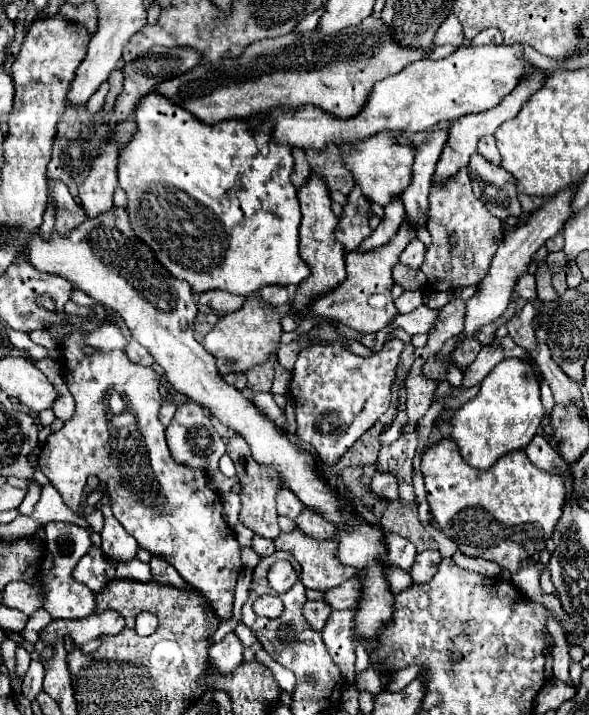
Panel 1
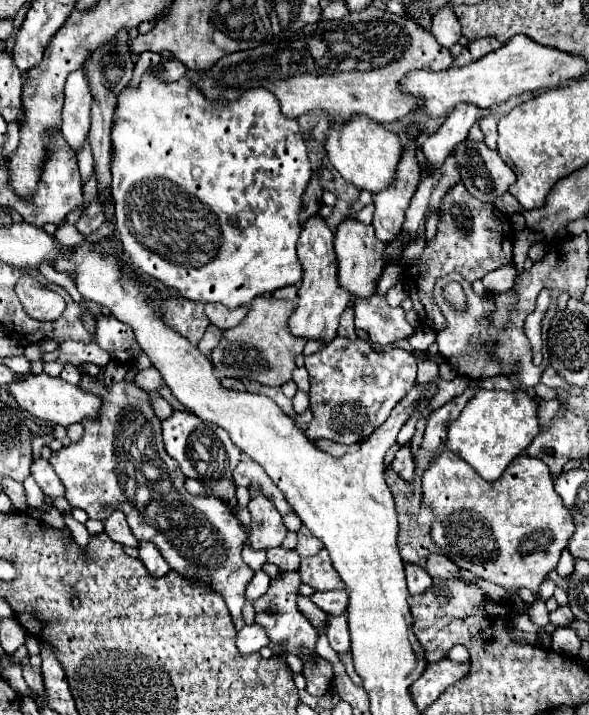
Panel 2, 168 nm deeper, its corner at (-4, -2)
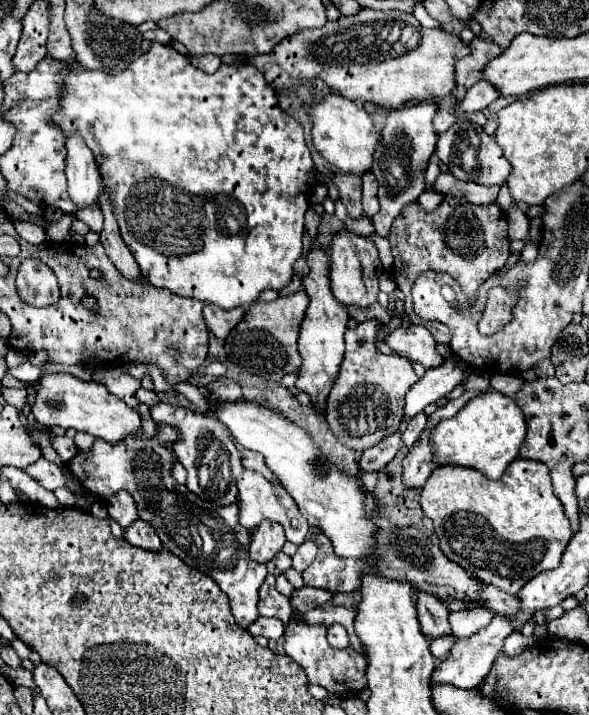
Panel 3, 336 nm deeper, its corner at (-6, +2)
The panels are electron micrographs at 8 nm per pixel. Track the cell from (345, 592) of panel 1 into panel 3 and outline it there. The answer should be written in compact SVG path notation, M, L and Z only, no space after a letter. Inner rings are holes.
M300 588L300 590L294 590L292 596L290 596L290 606L294 612L308 612L312 610L314 606L320 606L324 602L328 602L334 594L328 592L328 590L316 590L316 588Z

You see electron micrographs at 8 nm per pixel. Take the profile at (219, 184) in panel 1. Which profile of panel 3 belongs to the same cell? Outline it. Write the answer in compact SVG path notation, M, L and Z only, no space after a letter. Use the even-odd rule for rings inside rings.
M152 42L148 54L142 54L136 62L132 62L120 74L106 74L100 70L86 70L82 64L68 66L68 74L64 78L60 106L56 114L52 114L52 124L64 132L64 136L80 134L84 144L92 150L94 160L98 164L98 172L102 176L102 184L110 194L110 204L114 216L120 226L120 234L136 258L144 278L156 286L166 288L172 294L196 298L208 304L216 304L224 310L236 306L248 306L258 300L262 290L282 290L286 282L294 276L294 262L302 254L302 234L304 234L304 212L308 210L308 194L314 186L314 178L310 170L314 162L310 158L310 150L302 136L302 126L292 116L284 114L278 106L274 90L264 80L264 74L254 66L228 66L222 64L214 74L206 74L200 68L194 68L186 56L176 52L174 48Z

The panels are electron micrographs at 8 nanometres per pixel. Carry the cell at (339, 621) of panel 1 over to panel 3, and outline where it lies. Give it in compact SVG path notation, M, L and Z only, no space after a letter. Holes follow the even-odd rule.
M334 624L328 628L328 642L332 648L348 648L348 634L346 628L340 624Z

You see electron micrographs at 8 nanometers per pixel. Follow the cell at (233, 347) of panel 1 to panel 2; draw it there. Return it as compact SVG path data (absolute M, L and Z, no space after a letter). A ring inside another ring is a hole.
M268 296L254 298L246 318L238 326L222 332L222 338L210 356L216 374L220 378L250 378L270 386L282 386L292 380L294 358L306 346L304 338L294 338L288 330L288 318L292 310L294 302L288 300L276 300Z

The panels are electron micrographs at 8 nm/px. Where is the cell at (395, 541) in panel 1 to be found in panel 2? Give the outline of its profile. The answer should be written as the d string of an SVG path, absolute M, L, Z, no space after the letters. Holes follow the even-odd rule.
M406 562L404 572L406 572L406 582L408 582L410 594L420 594L432 584L432 578L428 576L428 572L422 566L418 566L416 562L414 564Z

